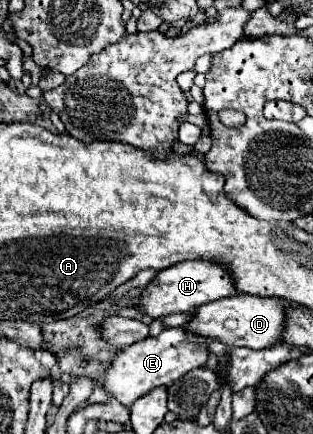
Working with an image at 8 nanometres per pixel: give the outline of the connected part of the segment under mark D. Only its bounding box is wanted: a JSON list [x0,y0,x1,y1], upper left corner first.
[184,296,284,348]

